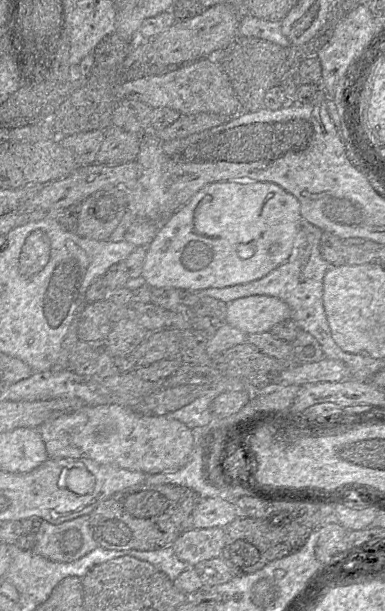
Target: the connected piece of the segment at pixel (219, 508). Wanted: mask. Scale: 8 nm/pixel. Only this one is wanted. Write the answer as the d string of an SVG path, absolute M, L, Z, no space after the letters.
M225 497L202 499L193 510L192 528L225 527L237 518L233 502Z

